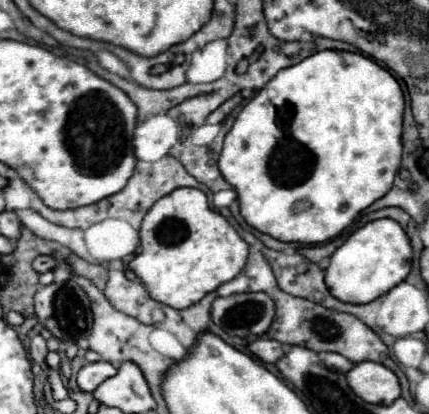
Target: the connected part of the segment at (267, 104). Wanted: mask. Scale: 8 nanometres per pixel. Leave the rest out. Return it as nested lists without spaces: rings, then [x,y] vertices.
[[[323,50],[277,72],[239,112],[219,156],[219,170],[237,190],[245,222],[281,242],[323,244],[341,234],[361,210],[393,186],[401,164],[403,108],[399,82],[357,52]]]

